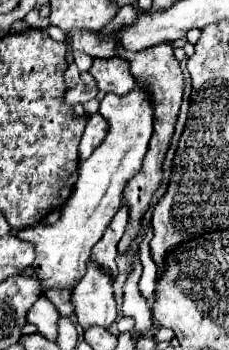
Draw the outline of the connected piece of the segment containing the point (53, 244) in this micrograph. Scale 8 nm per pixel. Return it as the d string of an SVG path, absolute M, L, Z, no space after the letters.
M139 84L127 96L108 93L101 100L99 114L109 122L109 132L93 154L79 162L77 184L61 210L61 218L47 228L35 224L17 232L21 240L35 244L37 258L33 260L33 268L43 290L73 288L81 280L87 258L91 256L91 248L101 240L105 226L115 216L121 204L123 188L127 180L141 168L153 134L153 108L149 104L149 96Z

